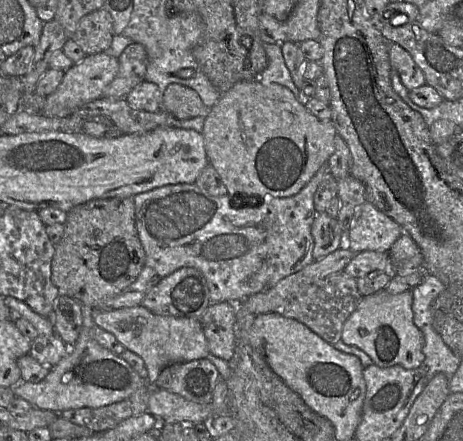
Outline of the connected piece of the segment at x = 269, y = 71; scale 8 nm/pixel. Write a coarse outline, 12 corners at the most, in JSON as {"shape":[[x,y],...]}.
{"shape":[[264,43],[268,64],[258,80],[282,85],[296,98],[304,95],[294,84],[281,44]]}

